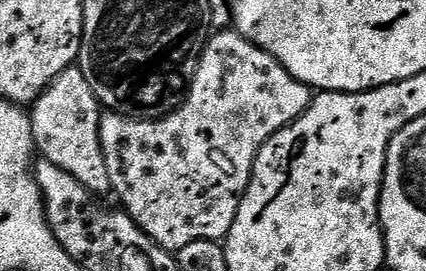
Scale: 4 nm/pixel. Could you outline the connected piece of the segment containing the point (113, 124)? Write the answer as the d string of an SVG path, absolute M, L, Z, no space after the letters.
M236 28L218 29L206 42L205 50L199 60L199 68L189 82L189 88L185 91L185 97L177 109L172 110L170 114L164 114L162 118L143 118L116 112L102 113L99 124L99 140L103 144L103 160L107 160L107 176L111 176L111 191L114 195L117 194L118 200L121 201L118 202L120 209L129 214L131 220L135 220L135 224L139 228L143 228L143 232L147 232L147 236L151 236L151 240L155 240L163 249L170 252L187 248L187 244L191 244L191 240L211 240L212 238L224 240L231 232L231 224L235 224L235 216L239 212L241 198L245 195L245 189L251 180L253 165L263 144L267 140L271 140L271 136L275 136L275 132L279 132L285 126L290 126L308 108L314 97L314 91L297 80L279 59L264 47L244 36Z

